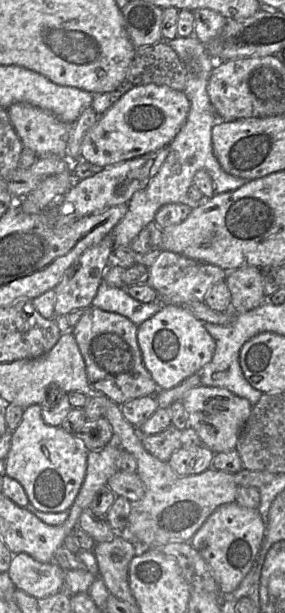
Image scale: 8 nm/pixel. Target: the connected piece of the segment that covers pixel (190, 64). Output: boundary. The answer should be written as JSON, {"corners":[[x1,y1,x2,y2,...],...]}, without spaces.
{"corners":[[178,36,175,39,165,41,169,43,188,69,188,80,184,93,189,99,190,110,177,136,169,144,169,154,160,170,148,186,135,193,131,201,127,203,127,213,111,232,114,250,123,246,131,247,132,241,139,233,149,223,155,221,155,215,162,206,171,203,180,203,195,209,203,205,209,198,203,197,199,201,194,201,188,196,188,190,193,184,193,178,199,170,204,170,211,176,215,194,235,191,248,182,243,178,226,173,220,166,213,151,212,129,217,123,218,118,210,101,207,86,211,71,217,62,205,52,204,44,195,36]]}

